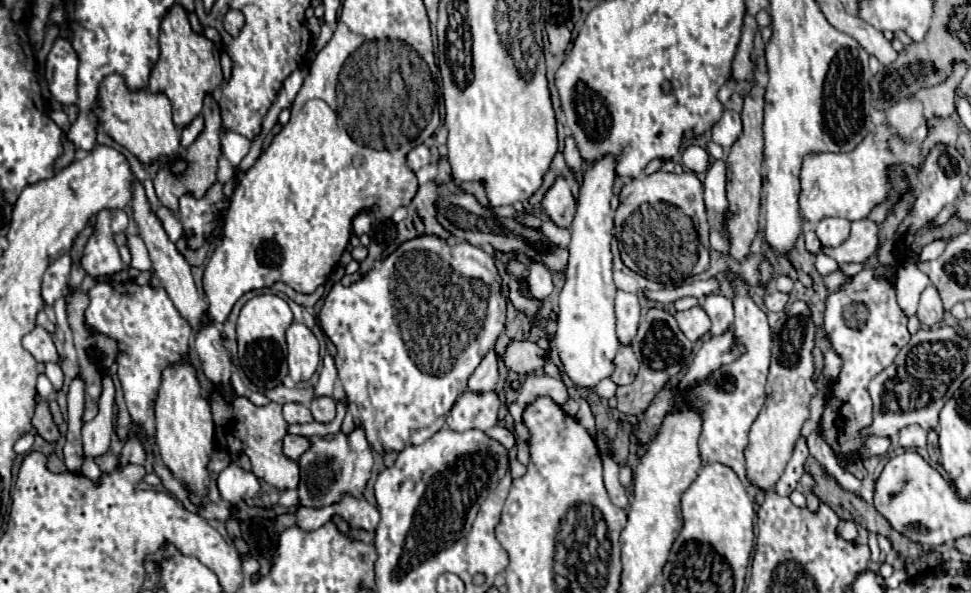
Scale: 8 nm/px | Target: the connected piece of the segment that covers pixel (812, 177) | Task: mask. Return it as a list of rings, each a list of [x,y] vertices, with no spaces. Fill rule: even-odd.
[[[923,123],[911,141],[893,139],[885,143],[875,143],[871,137],[865,137],[853,151],[849,153],[821,153],[821,155],[805,155],[801,167],[801,195],[799,207],[805,221],[819,223],[823,217],[845,217],[849,221],[857,221],[869,215],[869,211],[887,197],[889,181],[885,171],[893,163],[909,163],[919,165],[925,157],[919,147],[925,139],[927,125]]]

